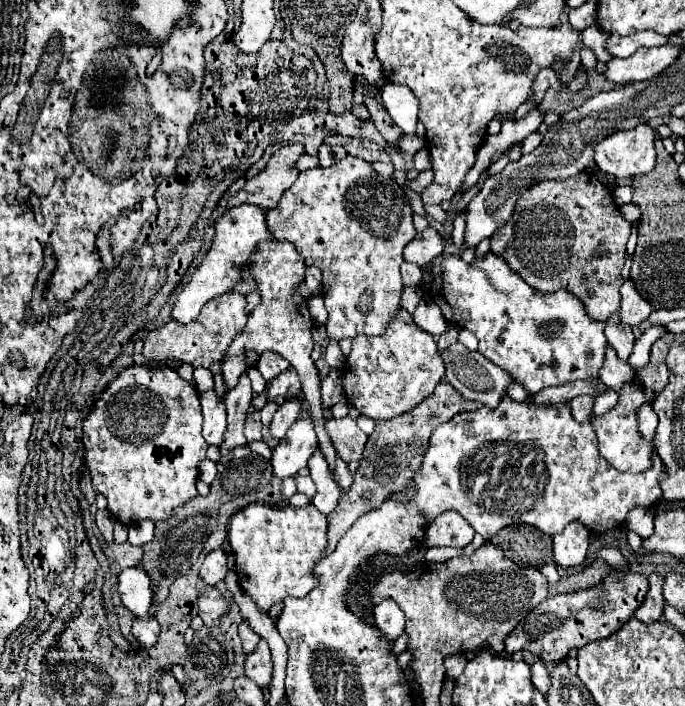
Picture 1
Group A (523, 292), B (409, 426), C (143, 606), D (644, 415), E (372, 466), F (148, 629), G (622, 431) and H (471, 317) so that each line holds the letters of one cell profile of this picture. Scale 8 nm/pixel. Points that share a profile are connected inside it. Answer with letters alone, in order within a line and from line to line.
A H
B E
C
D
F
G

